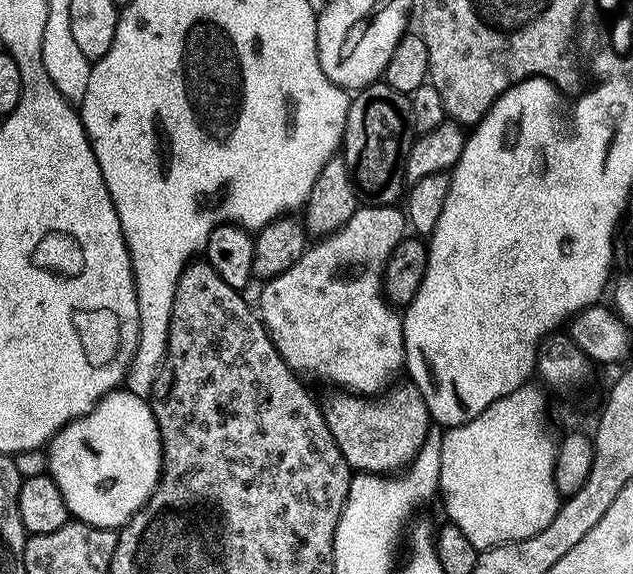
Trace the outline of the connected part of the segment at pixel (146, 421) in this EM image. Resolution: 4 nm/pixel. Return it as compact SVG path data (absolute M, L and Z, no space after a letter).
M126 390L109 392L100 397L85 416L79 416L60 429L47 445L46 455L47 471L58 490L62 490L69 513L84 524L113 530L123 528L128 519L151 498L160 481L160 466L164 463L160 431L151 403L145 397Z

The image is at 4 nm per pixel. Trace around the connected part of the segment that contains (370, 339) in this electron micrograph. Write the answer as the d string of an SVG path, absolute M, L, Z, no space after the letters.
M360 206L357 207L356 213L327 238L320 238L315 241L313 246L305 247L302 258L298 258L298 262L294 262L294 266L290 266L290 270L286 270L282 274L278 274L272 280L263 281L260 292L260 308L258 304L258 315L264 321L264 326L268 330L269 336L272 337L274 346L278 350L278 354L288 367L297 374L305 374L304 372L313 372L316 376L325 376L328 380L333 380L336 384L342 384L358 394L374 394L378 388L382 387L384 382L391 378L396 371L405 367L404 362L404 325L401 317L396 312L397 309L382 295L382 279L384 267L397 244L405 239L406 233L406 216L403 211L399 212L399 207L392 206L385 210L380 206Z

